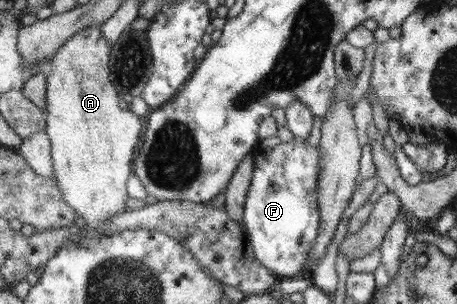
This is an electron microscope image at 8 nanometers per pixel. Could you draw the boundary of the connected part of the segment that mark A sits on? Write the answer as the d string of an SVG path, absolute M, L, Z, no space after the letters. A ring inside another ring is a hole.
M97 26L84 27L76 31L51 58L48 72L46 93L46 134L51 142L51 157L56 177L56 184L62 198L83 218L88 226L96 229L102 237L103 227L110 224L110 218L126 212L126 202L130 200L127 193L128 177L133 175L134 150L138 144L142 120L130 108L120 108L119 94L112 86L109 74L111 44L104 38Z

